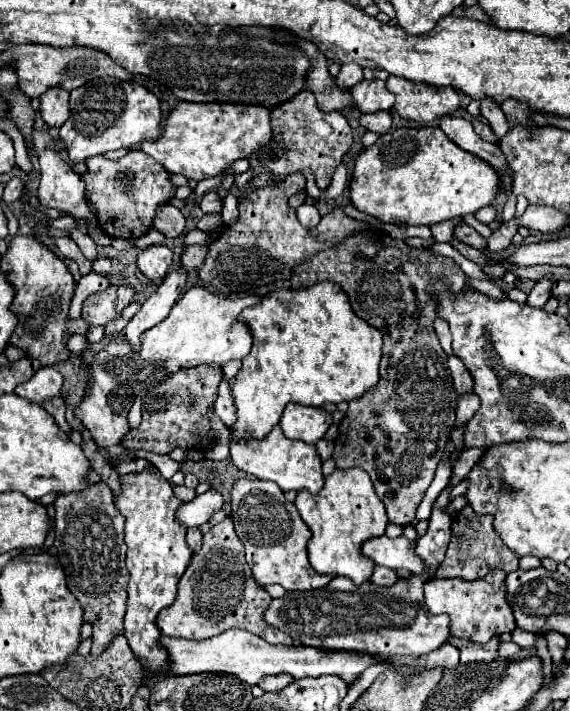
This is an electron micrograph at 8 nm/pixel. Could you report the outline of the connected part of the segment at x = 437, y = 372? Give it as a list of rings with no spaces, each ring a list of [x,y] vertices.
[[[371,230],[353,232],[337,246],[313,254],[309,260],[299,264],[291,272],[293,288],[307,288],[323,280],[339,284],[343,292],[349,296],[353,312],[383,334],[379,384],[367,390],[357,400],[349,402],[349,410],[339,424],[339,436],[335,440],[333,460],[337,468],[345,470],[351,466],[361,466],[371,476],[377,496],[383,500],[387,508],[389,522],[397,526],[407,526],[415,520],[415,510],[421,504],[435,476],[435,468],[443,456],[445,440],[453,430],[455,410],[459,400],[451,372],[447,368],[447,354],[439,346],[437,334],[433,330],[437,312],[433,312],[433,302],[429,300],[429,296],[425,296],[425,284],[429,284],[429,280],[433,280],[433,276],[437,274],[445,276],[453,292],[465,286],[467,276],[451,258],[439,254],[435,256],[427,248],[411,248],[405,244],[405,240],[393,240],[391,236],[379,236],[379,234],[371,236]]]

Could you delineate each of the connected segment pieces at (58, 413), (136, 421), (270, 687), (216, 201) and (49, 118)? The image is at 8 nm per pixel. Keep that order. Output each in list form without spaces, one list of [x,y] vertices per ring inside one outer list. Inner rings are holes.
[[[53,398],[53,400],[45,400],[43,404],[41,404],[53,418],[55,418],[55,422],[59,424],[59,428],[63,430],[63,432],[71,432],[71,426],[67,424],[67,420],[65,420],[65,402],[63,402],[63,398]]]
[[[141,392],[137,398],[135,398],[135,402],[133,402],[133,406],[131,406],[131,410],[129,410],[129,424],[131,424],[131,428],[137,428],[139,424],[141,424],[141,398],[145,396],[145,392]]]
[[[277,674],[277,676],[265,676],[259,680],[259,688],[265,692],[277,692],[281,688],[285,688],[287,684],[291,684],[293,678],[289,674]]]
[[[207,192],[207,194],[201,198],[199,208],[203,210],[203,214],[219,214],[221,208],[223,208],[223,200],[221,200],[219,192]]]
[[[51,88],[39,96],[39,114],[49,128],[61,128],[69,116],[69,92],[61,88]]]

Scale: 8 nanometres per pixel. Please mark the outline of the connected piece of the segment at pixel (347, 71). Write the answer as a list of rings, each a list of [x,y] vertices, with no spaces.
[[[345,64],[341,66],[341,72],[337,76],[337,86],[341,90],[347,90],[347,88],[353,88],[361,80],[363,80],[363,68],[357,64]]]

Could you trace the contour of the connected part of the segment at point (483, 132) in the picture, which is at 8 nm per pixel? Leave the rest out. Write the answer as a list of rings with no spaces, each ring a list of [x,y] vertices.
[[[473,120],[473,128],[475,128],[475,132],[477,132],[485,142],[493,142],[493,144],[499,142],[499,138],[493,134],[493,130],[489,128],[489,124],[485,124],[485,122],[481,122],[481,120]]]

